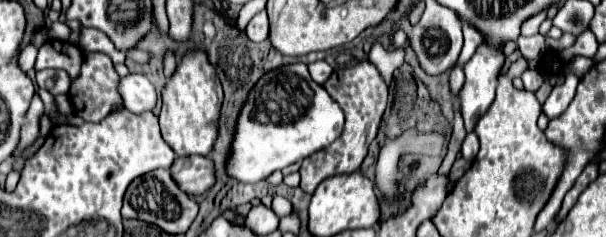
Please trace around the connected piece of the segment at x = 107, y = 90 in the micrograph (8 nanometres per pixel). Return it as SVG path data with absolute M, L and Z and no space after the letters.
M102 52L86 54L82 72L70 88L70 100L74 104L74 114L82 116L84 122L97 123L103 120L112 106L122 104L118 98L116 84L118 74L112 60Z

